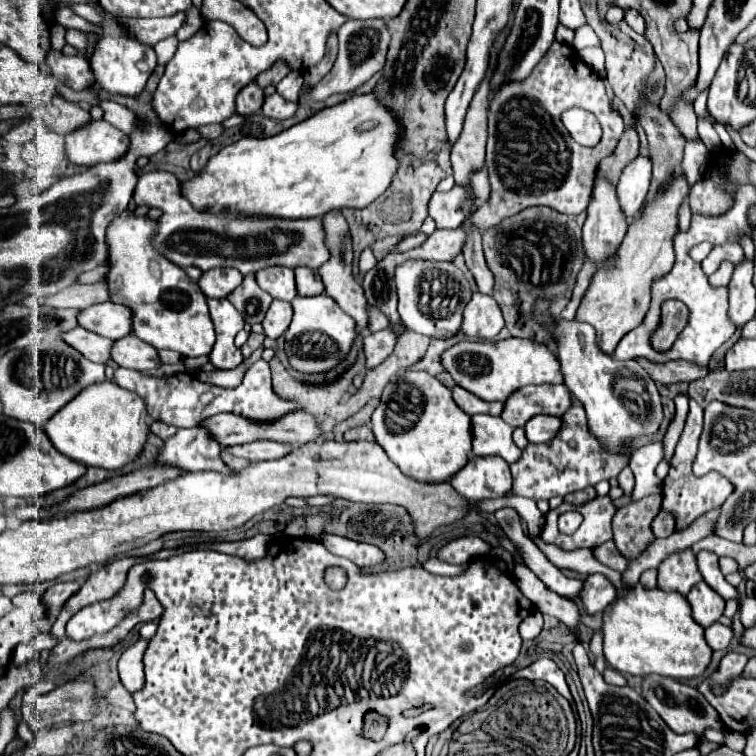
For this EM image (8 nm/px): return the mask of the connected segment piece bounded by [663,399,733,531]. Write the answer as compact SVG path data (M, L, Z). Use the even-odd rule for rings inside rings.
M689 399L689 413L687 413L687 419L685 419L685 429L683 429L683 433L681 433L681 437L677 441L675 453L673 453L673 457L669 461L669 473L663 479L663 509L675 517L677 531L685 529L687 525L691 525L691 521L695 517L703 515L711 507L721 505L731 495L731 489L733 489L733 485L725 477L715 473L715 471L709 473L709 475L703 475L703 477L693 475L691 463L693 463L695 455L697 455L697 441L699 441L701 429L703 429L703 409L701 409L701 405L697 401Z

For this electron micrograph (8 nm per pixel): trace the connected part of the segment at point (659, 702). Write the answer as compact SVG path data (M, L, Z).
M645 677L641 695L653 705L653 709L657 709L657 713L675 733L695 733L697 737L703 737L705 729L721 729L721 717L715 707L695 687L681 681L673 681L669 677Z

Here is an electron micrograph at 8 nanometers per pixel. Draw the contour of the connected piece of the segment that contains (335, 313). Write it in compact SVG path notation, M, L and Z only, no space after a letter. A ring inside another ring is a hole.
M327 293L315 297L297 295L291 301L291 305L293 305L293 321L283 335L289 365L305 375L327 373L333 367L337 367L347 357L353 341L357 339L355 319L347 315Z

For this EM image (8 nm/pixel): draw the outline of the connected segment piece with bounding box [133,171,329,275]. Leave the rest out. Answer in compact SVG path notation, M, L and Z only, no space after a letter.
M165 171L141 175L133 199L137 205L157 207L163 211L163 215L157 219L157 235L153 237L151 245L157 253L183 269L197 267L201 271L209 271L215 267L233 267L243 275L249 275L271 265L291 269L303 265L309 269L319 269L321 263L329 259L319 217L313 221L253 221L251 217L223 213L213 219L209 213L197 213L189 201L181 197L175 175Z

